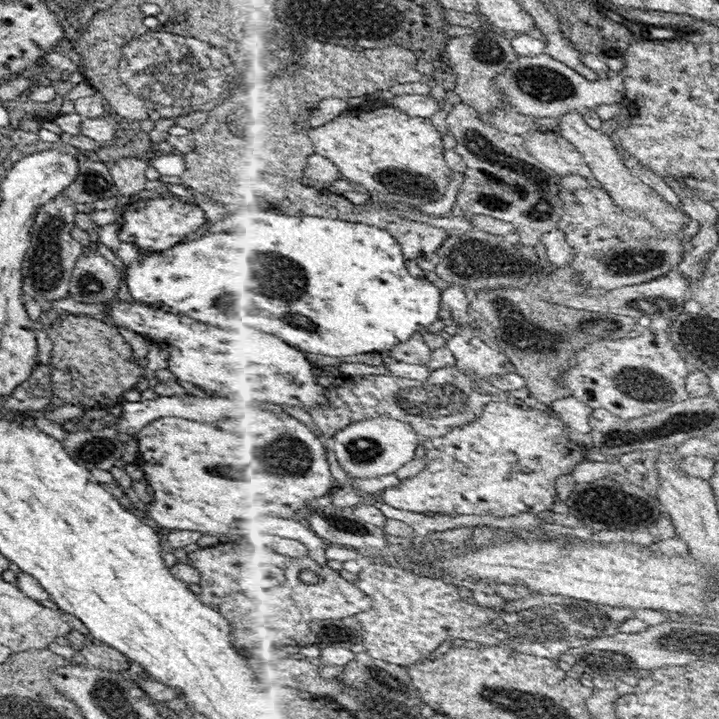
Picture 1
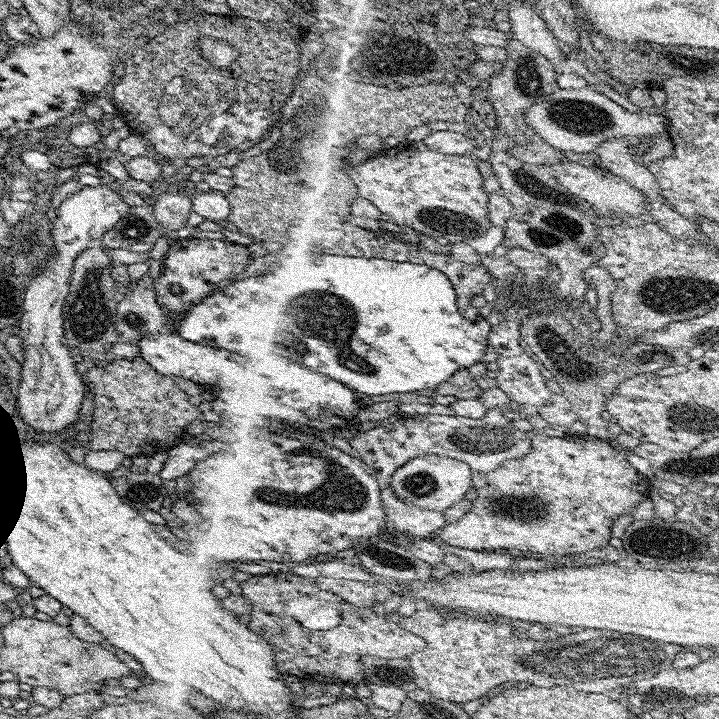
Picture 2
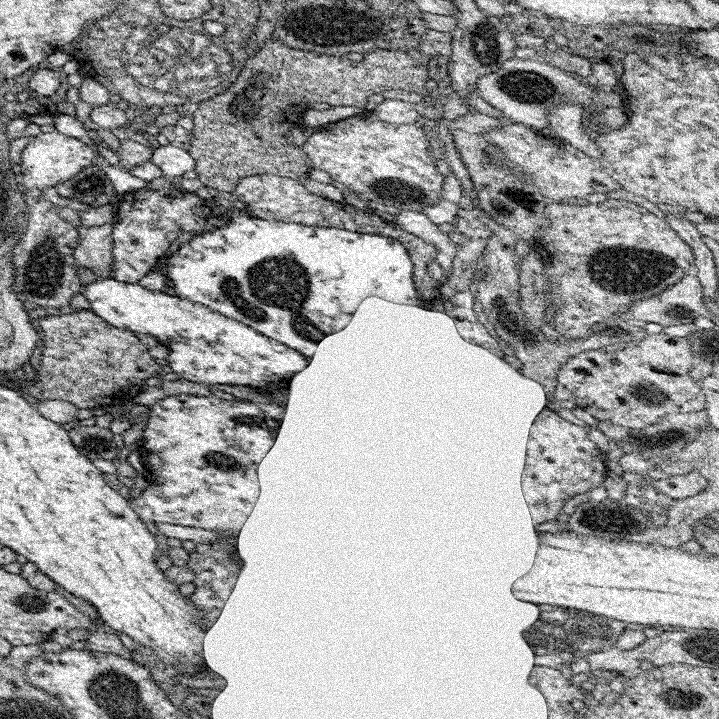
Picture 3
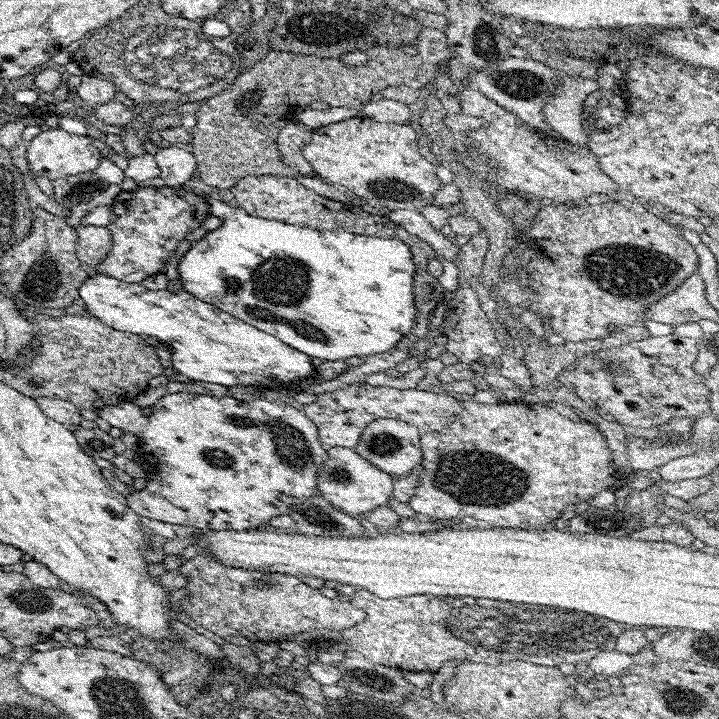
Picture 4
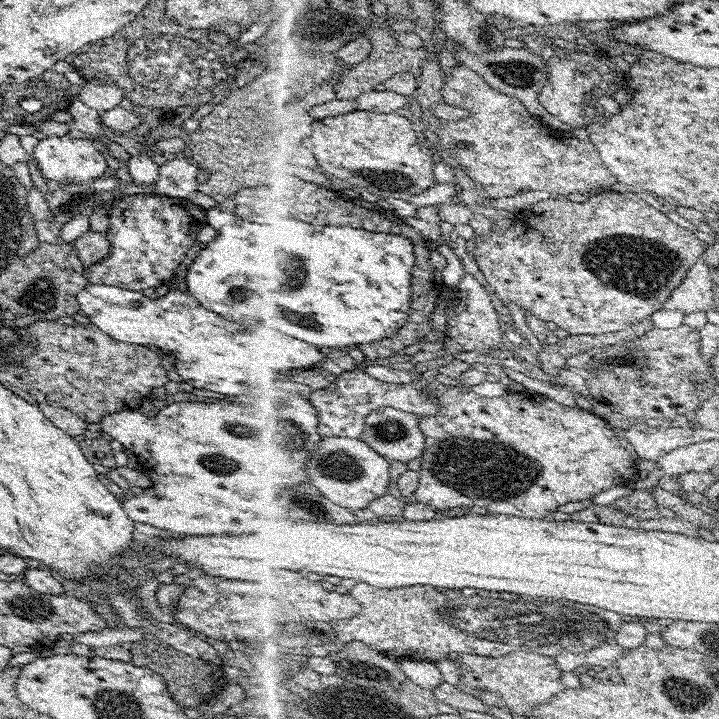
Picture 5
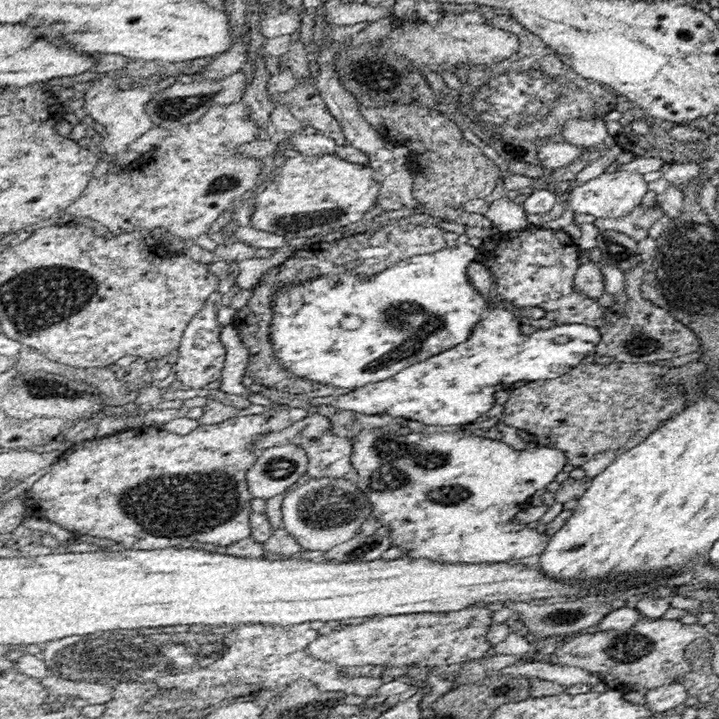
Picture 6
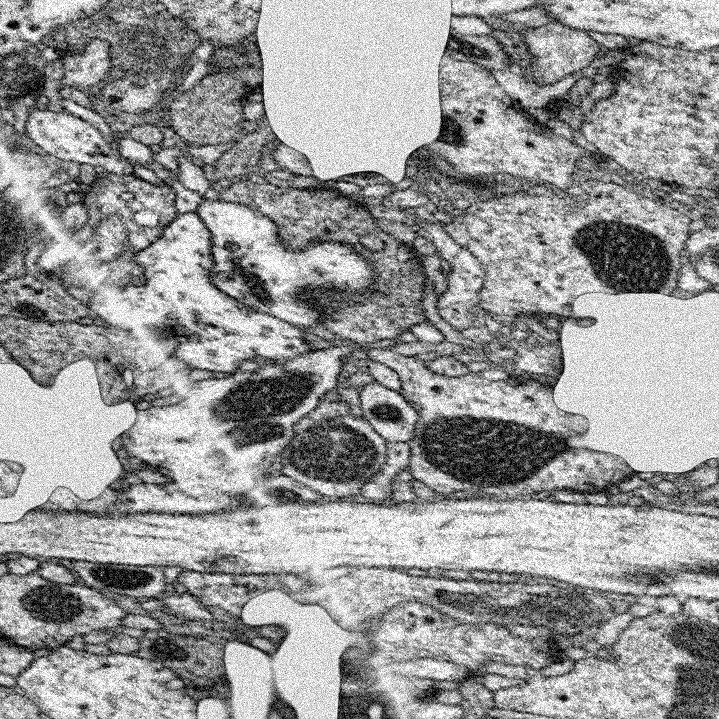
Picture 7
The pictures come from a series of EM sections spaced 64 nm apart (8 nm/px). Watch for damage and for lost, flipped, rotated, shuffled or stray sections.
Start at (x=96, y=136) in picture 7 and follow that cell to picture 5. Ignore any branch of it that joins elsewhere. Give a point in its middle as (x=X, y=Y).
(x=71, y=161)

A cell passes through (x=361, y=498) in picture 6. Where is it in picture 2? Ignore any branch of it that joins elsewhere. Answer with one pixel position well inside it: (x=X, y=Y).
(x=416, y=523)

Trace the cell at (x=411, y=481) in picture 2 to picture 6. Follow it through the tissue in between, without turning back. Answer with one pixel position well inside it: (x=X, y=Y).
(x=276, y=469)

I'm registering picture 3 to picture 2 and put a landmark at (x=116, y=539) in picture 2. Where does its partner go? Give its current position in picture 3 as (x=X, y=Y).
(x=67, y=489)

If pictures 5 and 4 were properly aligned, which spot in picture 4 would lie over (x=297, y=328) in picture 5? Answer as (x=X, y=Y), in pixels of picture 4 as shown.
(x=298, y=337)

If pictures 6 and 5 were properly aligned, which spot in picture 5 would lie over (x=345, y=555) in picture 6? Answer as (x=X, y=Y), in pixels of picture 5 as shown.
(x=322, y=511)

